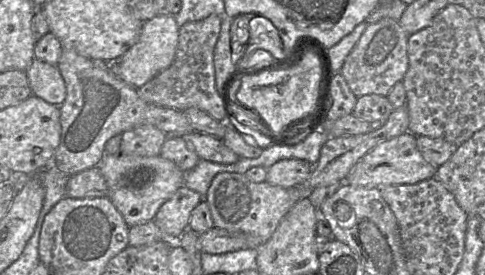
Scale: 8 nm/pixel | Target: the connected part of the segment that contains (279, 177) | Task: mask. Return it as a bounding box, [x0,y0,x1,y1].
[265,159,313,188]

